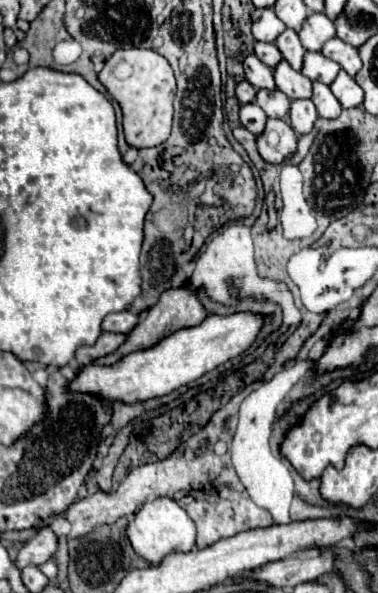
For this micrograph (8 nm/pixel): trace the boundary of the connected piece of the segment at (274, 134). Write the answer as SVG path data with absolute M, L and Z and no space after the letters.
M268 120L264 132L258 136L260 156L270 164L290 160L298 150L298 134L286 120Z

